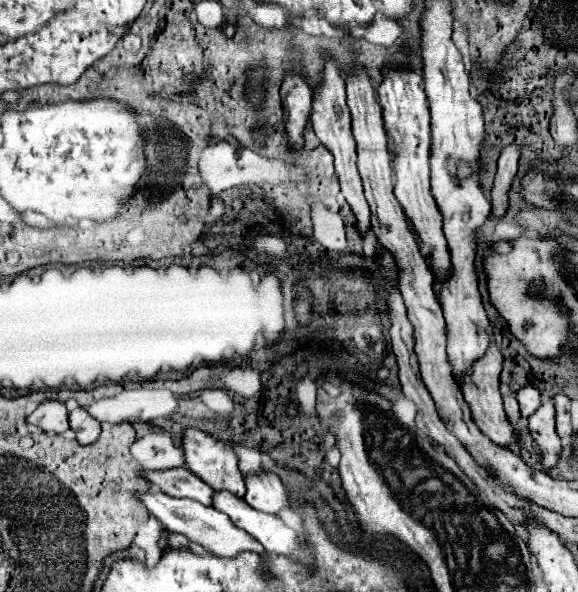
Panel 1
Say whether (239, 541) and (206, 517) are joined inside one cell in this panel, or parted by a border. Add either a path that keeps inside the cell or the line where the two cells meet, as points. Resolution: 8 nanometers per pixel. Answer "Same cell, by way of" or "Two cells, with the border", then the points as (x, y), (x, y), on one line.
Same cell, by way of (224, 529)

